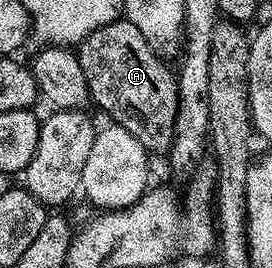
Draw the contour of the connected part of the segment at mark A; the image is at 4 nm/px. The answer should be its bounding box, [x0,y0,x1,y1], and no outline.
[78,18,178,154]

